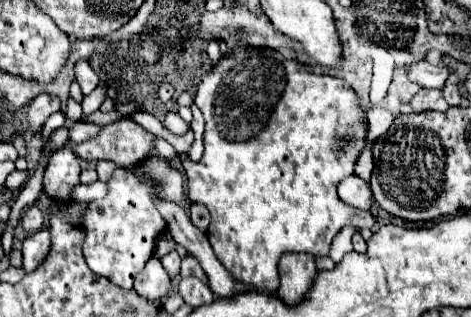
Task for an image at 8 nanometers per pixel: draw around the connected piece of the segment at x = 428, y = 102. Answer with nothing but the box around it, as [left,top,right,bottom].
[412,89,448,113]

